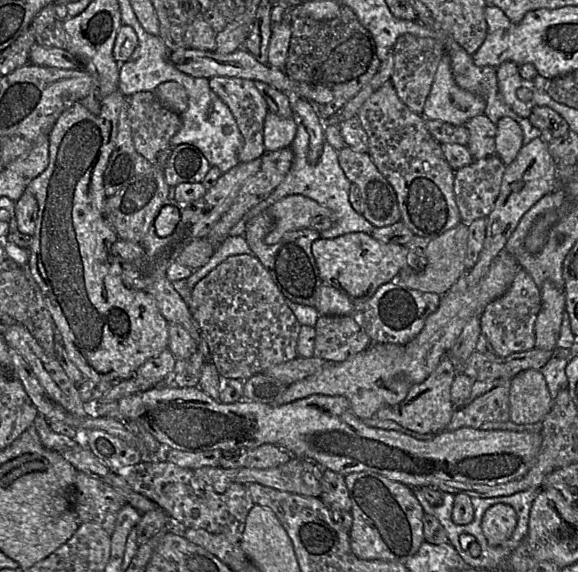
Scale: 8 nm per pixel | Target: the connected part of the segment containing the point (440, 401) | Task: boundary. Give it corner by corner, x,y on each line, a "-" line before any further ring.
443,358
424,382
410,388
402,402
380,409
373,418
392,420
402,427
420,434
438,434
446,430
456,408
451,399
451,386
456,374
456,367
451,359

